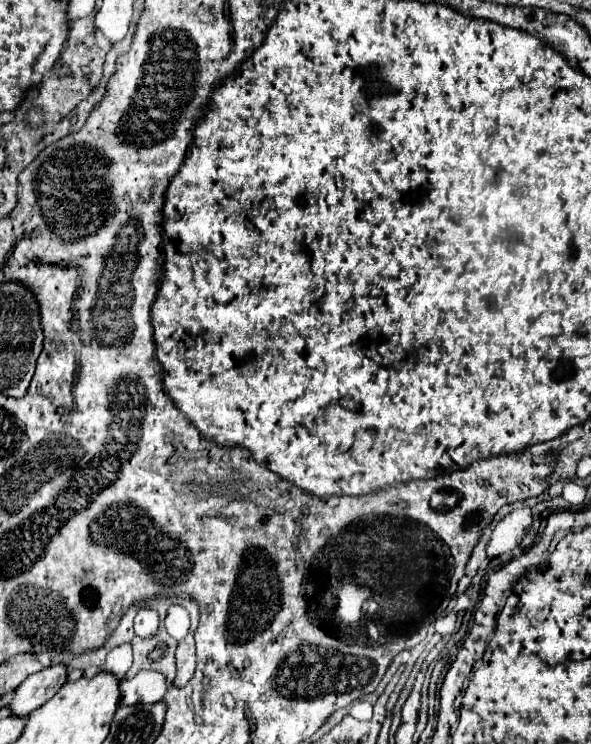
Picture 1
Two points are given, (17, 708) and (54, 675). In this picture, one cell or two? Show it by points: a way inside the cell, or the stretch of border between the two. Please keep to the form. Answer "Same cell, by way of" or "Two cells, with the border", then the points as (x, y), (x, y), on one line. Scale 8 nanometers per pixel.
Same cell, by way of (28, 689)

